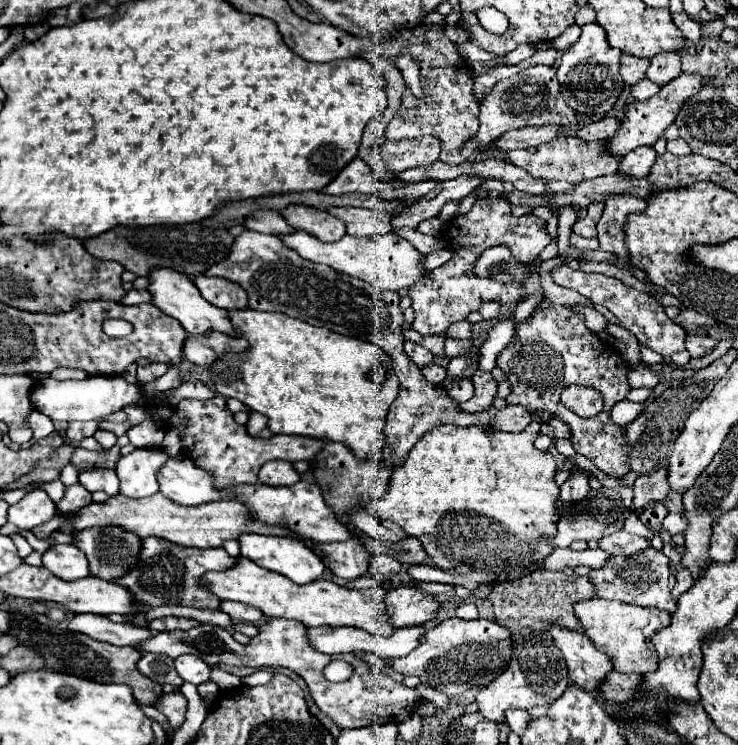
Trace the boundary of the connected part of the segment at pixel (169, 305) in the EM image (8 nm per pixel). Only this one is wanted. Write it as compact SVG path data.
M154 269L150 273L150 293L152 293L152 303L164 311L166 315L174 317L180 321L180 325L192 333L192 335L200 335L200 333L208 333L208 331L220 331L220 333L226 333L230 337L236 337L234 333L234 327L232 327L232 321L228 317L228 311L222 311L214 305L210 305L196 289L196 285L192 283L190 277L174 271L174 269Z

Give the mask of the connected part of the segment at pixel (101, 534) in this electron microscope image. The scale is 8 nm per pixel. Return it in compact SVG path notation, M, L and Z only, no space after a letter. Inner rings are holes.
M94 527L76 533L76 547L80 547L90 563L90 573L112 581L134 569L142 539L116 527Z

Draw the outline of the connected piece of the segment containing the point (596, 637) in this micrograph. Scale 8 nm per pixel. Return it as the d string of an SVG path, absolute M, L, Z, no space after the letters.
M590 599L580 601L576 607L576 617L584 625L584 633L590 637L590 641L604 651L612 663L614 669L620 673L648 673L658 667L658 655L654 655L652 637L670 625L672 617L666 611L660 609L646 609L646 607L634 607L620 601L606 601L606 599Z

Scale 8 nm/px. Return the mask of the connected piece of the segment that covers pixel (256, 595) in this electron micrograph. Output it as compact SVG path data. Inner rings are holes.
M244 557L238 559L238 565L224 571L224 573L206 573L202 579L210 585L212 593L218 595L220 599L230 599L230 601L240 601L246 605L252 605L260 609L266 617L284 617L284 619L294 619L304 623L306 627L316 627L316 625L348 625L348 627L358 627L366 629L374 635L390 637L396 629L388 621L386 613L386 589L382 585L374 585L370 589L362 591L352 591L346 587L336 585L334 581L312 581L306 585L298 585L290 581L284 575L278 575L274 571L266 571L258 567L254 561L248 561ZM316 621L332 621L332 623L316 623Z

